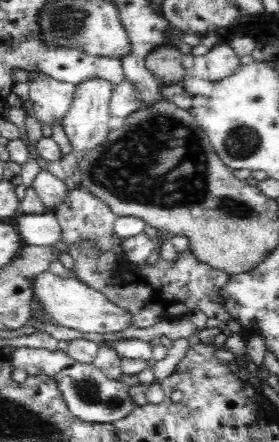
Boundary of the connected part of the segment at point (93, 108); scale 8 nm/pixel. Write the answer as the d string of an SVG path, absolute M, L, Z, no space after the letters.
M87 78L75 84L73 102L63 118L62 127L70 140L72 151L78 152L79 158L83 152L93 150L107 140L107 134L112 130L109 126L109 104L113 92L114 85L102 78Z

